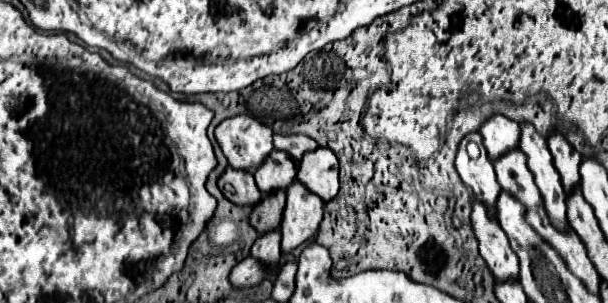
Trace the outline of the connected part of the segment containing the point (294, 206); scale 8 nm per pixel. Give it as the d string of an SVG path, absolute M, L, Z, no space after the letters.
M297 178L293 184L285 190L287 192L287 206L281 222L281 250L291 252L299 244L307 242L317 234L317 228L323 218L323 206L325 202L307 190Z

